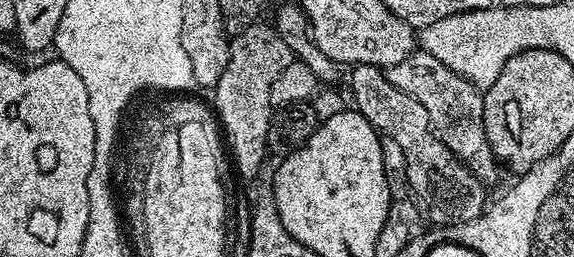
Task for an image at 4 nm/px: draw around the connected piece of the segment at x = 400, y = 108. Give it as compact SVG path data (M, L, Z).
M356 64L349 72L349 95L353 107L361 116L368 118L368 122L385 139L398 143L400 150L404 150L410 190L424 209L429 223L431 220L434 226L461 226L482 215L488 207L487 189L462 161L456 159L452 150L448 150L448 146L444 146L444 142L435 136L428 110L424 110L424 106L420 106L412 94L396 90L396 86L388 82L385 71L374 64Z

